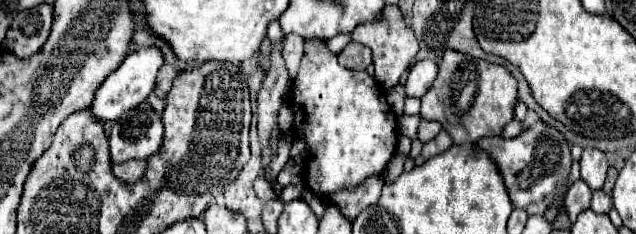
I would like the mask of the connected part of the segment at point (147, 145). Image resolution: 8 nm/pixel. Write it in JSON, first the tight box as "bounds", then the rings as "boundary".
{"bounds":[109,102,163,162],"boundary":[[[143,102],[137,108],[125,112],[113,126],[109,146],[111,162],[127,162],[131,158],[149,158],[155,154],[163,140],[161,116]]]}

